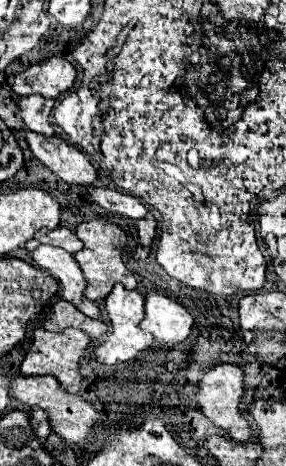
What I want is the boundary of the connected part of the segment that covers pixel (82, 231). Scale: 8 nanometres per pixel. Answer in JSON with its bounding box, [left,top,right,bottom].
[73,218,135,300]

